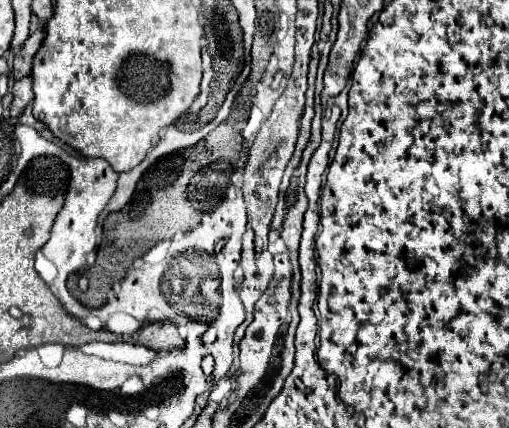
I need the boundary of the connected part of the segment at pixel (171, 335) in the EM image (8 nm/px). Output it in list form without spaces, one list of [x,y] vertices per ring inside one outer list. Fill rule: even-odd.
[[[155,321],[149,325],[143,325],[137,333],[133,333],[131,337],[125,337],[125,341],[133,341],[133,343],[143,343],[149,349],[173,349],[173,347],[181,347],[183,339],[177,333],[177,327],[169,321]]]

